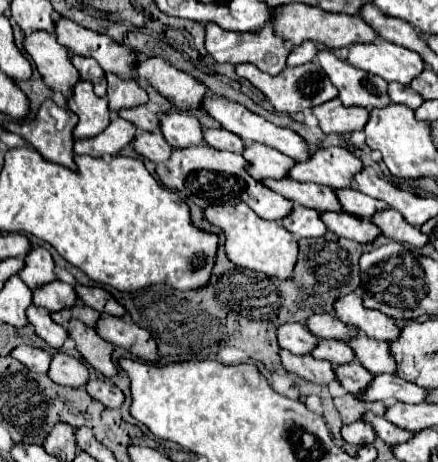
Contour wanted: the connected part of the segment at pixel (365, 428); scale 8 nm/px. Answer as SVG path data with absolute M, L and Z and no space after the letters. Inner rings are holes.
M352 422L352 424L346 424L342 426L342 438L350 444L372 444L376 440L376 432L374 428L370 426L370 422Z

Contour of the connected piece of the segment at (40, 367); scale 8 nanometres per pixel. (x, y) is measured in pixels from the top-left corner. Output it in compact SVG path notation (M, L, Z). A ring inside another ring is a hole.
M18 346L10 356L14 356L16 360L20 360L28 370L38 372L38 374L48 374L50 362L52 362L52 354L32 348L32 346Z

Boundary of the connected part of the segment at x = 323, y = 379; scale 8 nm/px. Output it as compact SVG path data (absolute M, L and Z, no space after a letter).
M280 350L280 358L282 358L282 366L286 372L292 372L308 382L330 384L332 380L336 380L336 374L330 362L322 362L312 356L294 356L286 350Z

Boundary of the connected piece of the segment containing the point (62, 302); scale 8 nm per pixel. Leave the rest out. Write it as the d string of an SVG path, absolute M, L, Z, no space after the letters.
M54 280L38 290L32 292L34 306L46 308L50 312L60 312L66 308L72 308L76 304L76 290L60 280Z

